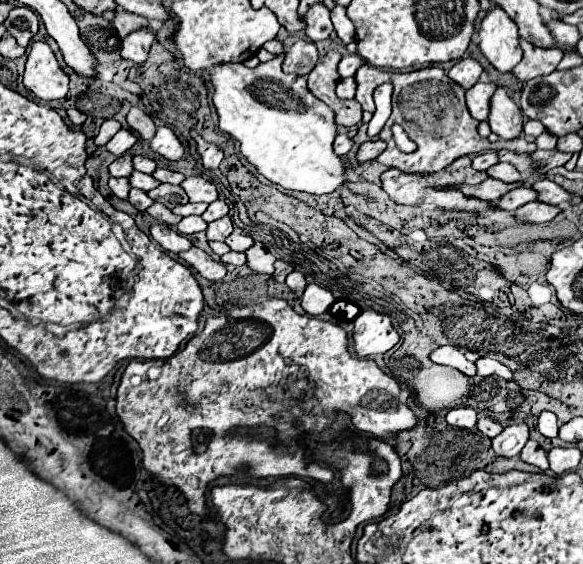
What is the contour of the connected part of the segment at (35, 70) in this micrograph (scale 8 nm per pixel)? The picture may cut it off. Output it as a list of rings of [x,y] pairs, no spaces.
[[[31,42],[25,64],[23,84],[41,100],[65,98],[69,90],[69,76],[59,66],[47,42]]]

